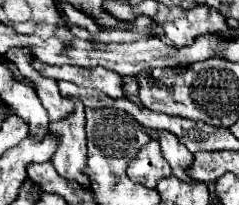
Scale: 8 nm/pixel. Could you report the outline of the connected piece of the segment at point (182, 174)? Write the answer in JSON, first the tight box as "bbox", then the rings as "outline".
{"bbox":[146,130,194,180],"outline":[[[146,130],[146,132],[150,134],[150,138],[160,142],[162,156],[170,164],[172,174],[178,176],[180,180],[190,180],[186,174],[186,168],[194,160],[194,156],[188,152],[188,148],[184,144],[180,144],[180,140],[176,140],[176,136],[172,136],[168,132],[156,132],[156,130]]]}

